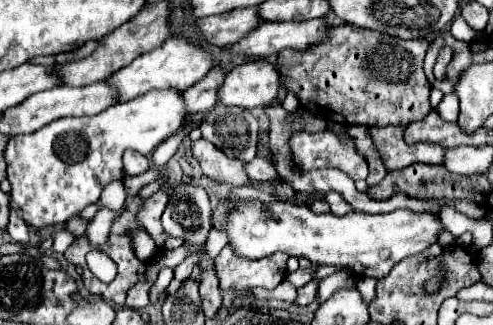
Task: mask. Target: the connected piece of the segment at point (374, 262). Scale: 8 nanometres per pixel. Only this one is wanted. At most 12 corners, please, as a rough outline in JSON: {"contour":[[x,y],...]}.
{"contour":[[228,201],[214,227],[242,257],[276,251],[382,279],[436,243],[438,215],[344,217]]}

